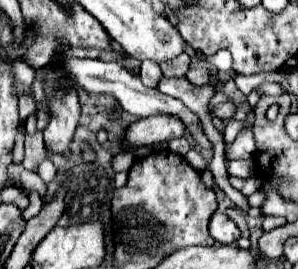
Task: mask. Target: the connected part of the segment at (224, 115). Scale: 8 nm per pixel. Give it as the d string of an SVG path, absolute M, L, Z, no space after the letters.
M221 103L221 105L213 107L213 111L215 111L215 117L219 117L219 119L233 119L237 107L233 103Z

